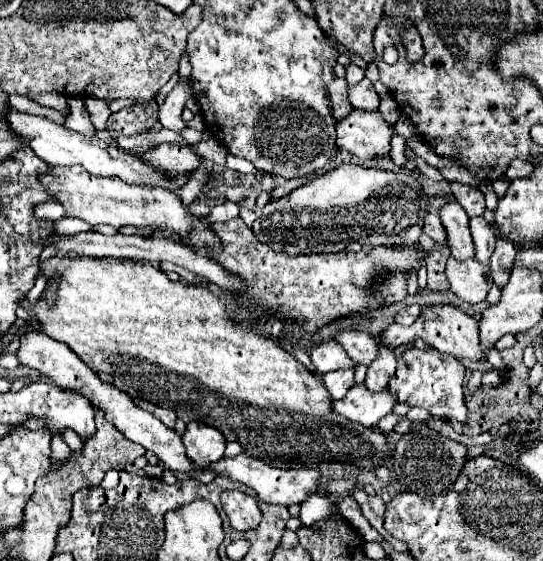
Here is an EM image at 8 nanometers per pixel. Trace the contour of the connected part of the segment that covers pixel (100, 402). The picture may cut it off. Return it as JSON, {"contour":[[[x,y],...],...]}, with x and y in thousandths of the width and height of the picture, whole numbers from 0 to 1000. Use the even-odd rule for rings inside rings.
{"contour":[[[41,590],[37,594],[37,619],[29,626],[29,636],[41,651],[55,654],[55,658],[66,658],[74,661],[77,668],[92,672],[103,686],[118,690],[118,693],[136,693],[136,697],[147,697],[151,704],[158,704],[162,711],[169,711],[166,718],[180,729],[188,729],[195,736],[195,747],[203,754],[214,758],[214,765],[239,786],[247,790],[258,790],[269,804],[280,804],[295,825],[320,840],[320,843],[350,843],[350,840],[376,840],[372,832],[361,832],[361,825],[350,825],[350,818],[343,815],[343,804],[339,804],[339,790],[335,790],[335,779],[306,761],[295,747],[287,747],[280,736],[258,729],[247,722],[243,708],[236,708],[232,701],[225,701],[221,693],[214,693],[210,686],[199,686],[199,683],[188,683],[180,676],[180,668],[158,651],[151,647],[151,640],[144,633],[136,633],[129,626],[125,615],[81,597],[81,594],[59,594],[59,590]]]}

